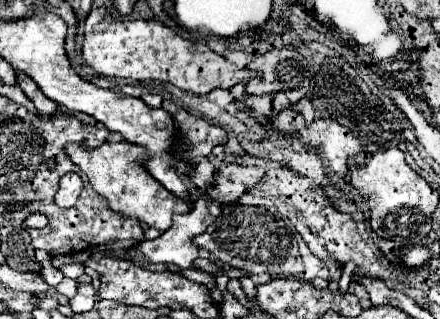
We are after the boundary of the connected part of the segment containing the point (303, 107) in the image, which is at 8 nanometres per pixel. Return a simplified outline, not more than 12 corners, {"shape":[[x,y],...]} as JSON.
{"shape":[[302,98],[294,110],[304,116],[306,124],[314,120],[310,98]]}

